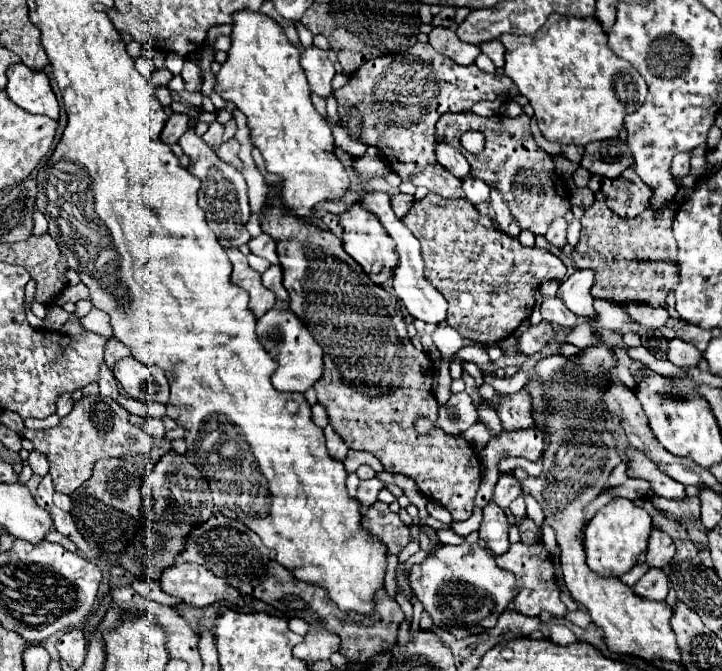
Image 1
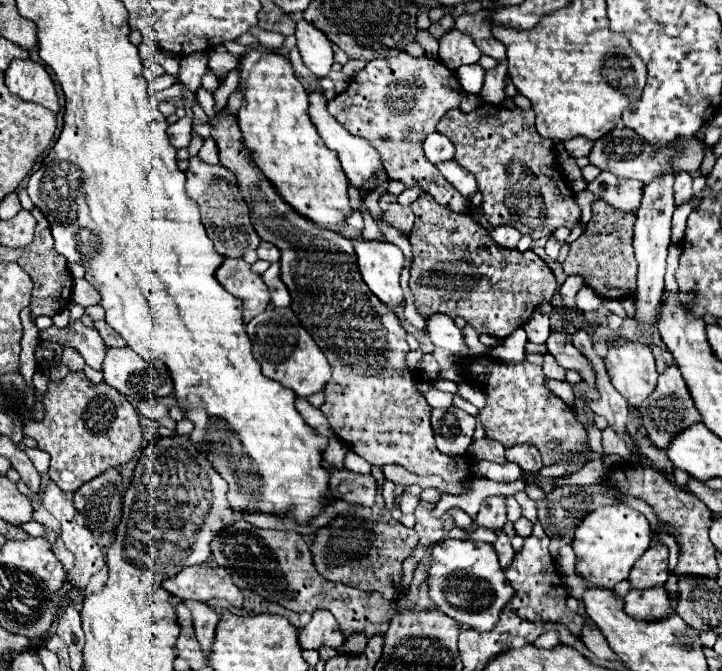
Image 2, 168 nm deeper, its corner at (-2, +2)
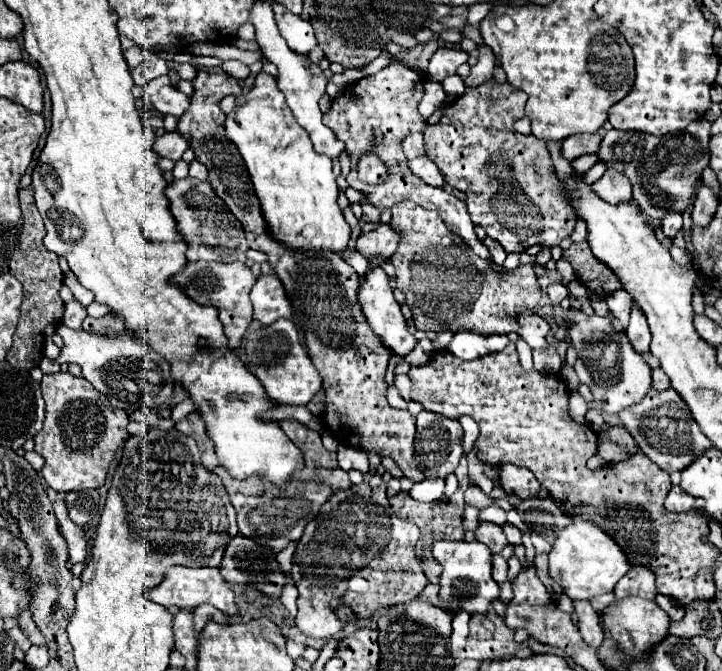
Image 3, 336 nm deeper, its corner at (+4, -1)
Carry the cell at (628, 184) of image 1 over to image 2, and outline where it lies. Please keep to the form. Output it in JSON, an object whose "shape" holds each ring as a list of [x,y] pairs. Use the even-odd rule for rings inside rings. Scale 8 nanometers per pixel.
{"shape":[[[602,172],[598,178],[594,178],[588,184],[588,190],[608,202],[610,206],[624,210],[624,212],[636,212],[636,208],[640,208],[640,198],[644,192],[644,184],[636,182],[636,180],[624,180],[624,178],[616,178],[610,172]]]}

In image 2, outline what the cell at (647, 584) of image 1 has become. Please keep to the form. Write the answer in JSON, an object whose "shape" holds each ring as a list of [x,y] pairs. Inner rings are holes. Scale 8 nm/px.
{"shape":[[[656,586],[652,590],[630,590],[624,596],[624,612],[636,620],[664,620],[674,614],[674,608],[670,606],[668,592],[662,586]]]}

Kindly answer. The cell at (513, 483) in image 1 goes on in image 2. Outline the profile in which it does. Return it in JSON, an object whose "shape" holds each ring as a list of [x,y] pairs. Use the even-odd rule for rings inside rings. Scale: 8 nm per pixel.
{"shape":[[[494,496],[486,498],[480,506],[478,516],[474,518],[474,524],[478,528],[488,528],[488,530],[502,530],[506,524],[506,506],[504,506],[504,496]]]}

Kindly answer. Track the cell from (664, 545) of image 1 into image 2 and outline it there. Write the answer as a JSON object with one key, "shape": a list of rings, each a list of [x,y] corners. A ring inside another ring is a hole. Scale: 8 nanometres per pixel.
{"shape":[[[650,546],[630,570],[628,576],[632,588],[648,590],[654,586],[664,586],[668,580],[668,548],[666,546]]]}

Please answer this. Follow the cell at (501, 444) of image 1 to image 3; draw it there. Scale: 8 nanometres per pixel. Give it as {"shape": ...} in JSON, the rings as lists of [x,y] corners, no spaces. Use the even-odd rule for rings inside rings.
{"shape":[[[502,463],[500,465],[500,479],[502,479],[502,487],[506,491],[512,491],[516,495],[520,495],[522,499],[528,497],[536,497],[540,493],[540,483],[536,479],[536,475],[520,465],[510,465],[510,463]]]}

